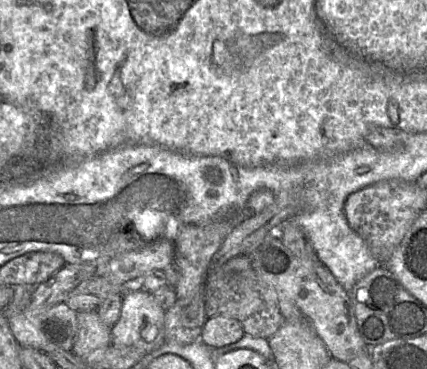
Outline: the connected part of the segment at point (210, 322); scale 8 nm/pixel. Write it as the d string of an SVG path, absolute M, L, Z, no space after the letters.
M217 315L207 319L199 340L208 348L220 348L239 341L243 336L243 328L236 319Z

